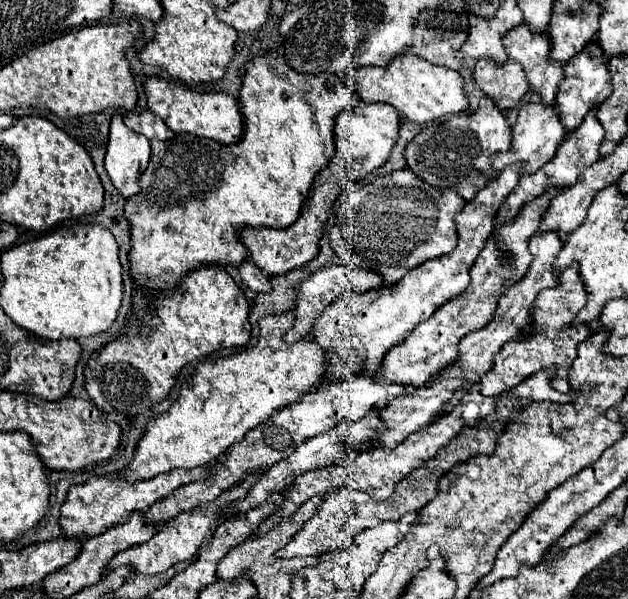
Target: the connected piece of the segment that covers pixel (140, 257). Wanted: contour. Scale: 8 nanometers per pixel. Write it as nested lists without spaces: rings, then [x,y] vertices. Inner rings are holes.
[[[267,53],[263,57],[255,57],[247,65],[247,75],[245,75],[243,87],[239,91],[241,113],[245,117],[245,133],[243,133],[243,139],[239,143],[235,143],[235,145],[217,145],[215,141],[207,141],[207,139],[187,135],[187,133],[185,135],[175,135],[169,141],[151,141],[153,151],[151,151],[149,167],[141,175],[141,191],[139,191],[139,195],[133,195],[125,203],[125,219],[129,221],[129,227],[131,227],[131,249],[129,249],[129,277],[131,277],[131,283],[139,289],[147,289],[151,299],[155,299],[165,289],[173,291],[175,287],[179,287],[179,283],[185,275],[189,275],[191,271],[195,271],[203,265],[233,265],[233,267],[239,267],[243,261],[247,261],[249,251],[243,247],[243,243],[239,239],[239,229],[245,229],[245,227],[285,229],[285,227],[293,225],[299,217],[301,205],[303,205],[303,201],[309,193],[309,187],[311,187],[315,175],[331,161],[331,157],[335,153],[335,145],[333,145],[333,119],[335,119],[335,115],[339,111],[347,109],[347,107],[355,107],[357,101],[359,101],[357,93],[335,75],[329,75],[329,73],[301,75],[301,73],[293,71],[285,63],[283,57],[277,57],[277,53]]]

